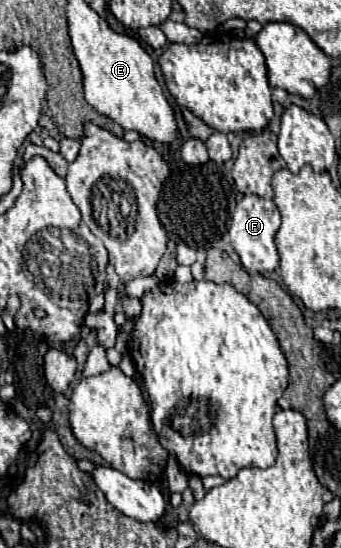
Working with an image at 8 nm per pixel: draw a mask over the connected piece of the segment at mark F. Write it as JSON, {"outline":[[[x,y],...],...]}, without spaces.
{"outline":[[[245,195],[237,203],[237,209],[231,217],[229,235],[231,235],[233,249],[237,251],[243,267],[249,273],[253,273],[253,271],[269,273],[269,271],[275,271],[279,267],[279,253],[275,247],[275,233],[279,231],[279,225],[281,225],[281,217],[279,217],[279,209],[273,203],[273,199],[263,199],[257,195]]]}

